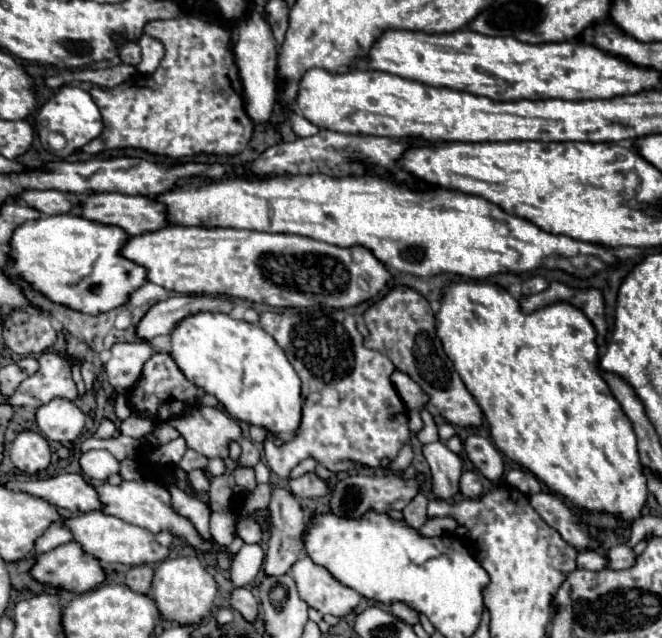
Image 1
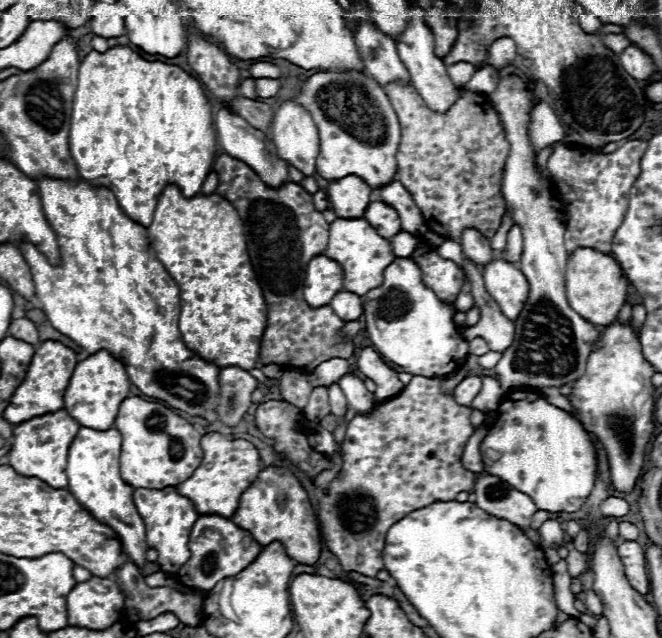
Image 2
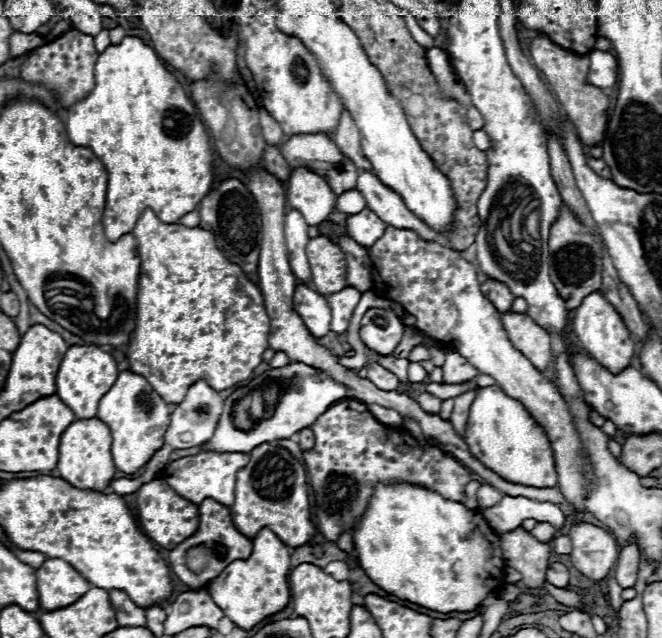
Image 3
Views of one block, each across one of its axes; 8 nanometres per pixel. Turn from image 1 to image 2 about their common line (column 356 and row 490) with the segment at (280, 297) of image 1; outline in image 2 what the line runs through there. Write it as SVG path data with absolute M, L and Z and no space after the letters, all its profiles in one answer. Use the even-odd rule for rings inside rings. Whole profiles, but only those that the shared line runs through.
M264 468L252 482L250 490L242 494L238 514L234 514L232 522L242 530L248 530L262 546L280 540L286 548L286 554L300 564L314 564L320 556L322 536L316 512L308 500L306 490L288 468Z

